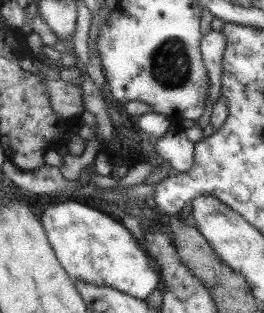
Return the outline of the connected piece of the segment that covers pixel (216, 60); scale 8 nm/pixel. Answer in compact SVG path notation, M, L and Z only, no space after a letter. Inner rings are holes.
M211 30L201 38L200 50L209 77L209 90L213 106L218 102L221 92L221 73L223 73L223 55L226 49L225 34Z

